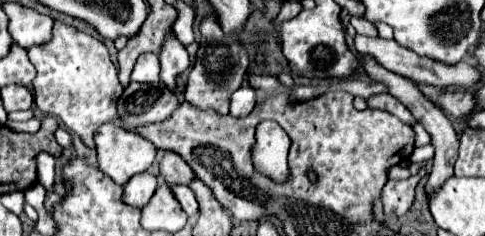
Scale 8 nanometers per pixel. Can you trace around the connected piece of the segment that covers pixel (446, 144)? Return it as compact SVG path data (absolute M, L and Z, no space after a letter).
M361 55L361 59L363 59L363 69L365 69L365 73L369 75L369 79L375 81L375 83L383 83L383 85L389 89L389 93L391 93L393 97L397 97L397 99L413 113L413 117L425 127L425 131L431 135L431 145L435 147L435 157L433 157L433 169L431 169L431 173L429 173L427 185L425 185L425 193L431 195L431 191L435 191L435 187L441 187L441 185L453 175L453 165L455 165L455 161L457 161L459 137L457 137L451 121L445 117L445 113L443 113L439 107L435 107L435 105L415 87L415 83L413 83L411 79L407 79L407 77L403 77L403 75L395 75L395 73L387 71L385 67L379 67L379 63L373 63L375 59L367 59L367 55Z

